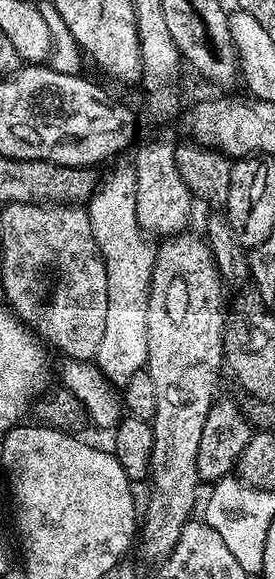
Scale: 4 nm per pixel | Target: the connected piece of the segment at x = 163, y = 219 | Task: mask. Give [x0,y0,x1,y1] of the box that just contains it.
[131,142,193,238]

